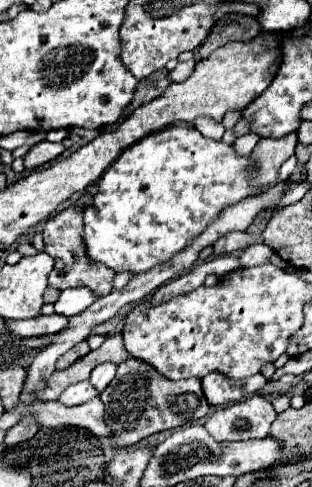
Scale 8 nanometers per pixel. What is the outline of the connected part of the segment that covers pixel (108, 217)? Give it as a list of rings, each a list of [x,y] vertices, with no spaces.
[[[168,127],[168,129],[164,129],[164,131],[152,133],[150,137],[144,137],[144,139],[138,141],[136,145],[128,147],[128,149],[118,157],[118,161],[104,173],[104,177],[102,177],[100,183],[98,183],[98,193],[96,193],[94,199],[92,199],[92,205],[84,211],[84,233],[82,233],[82,237],[84,237],[84,241],[86,241],[86,255],[88,255],[88,259],[94,261],[94,263],[102,263],[102,265],[110,267],[114,273],[124,273],[124,271],[128,271],[128,273],[132,273],[132,275],[140,275],[140,273],[152,269],[154,265],[160,265],[160,263],[168,261],[170,257],[174,257],[176,253],[180,253],[184,247],[188,247],[188,243],[192,243],[192,241],[220,215],[220,211],[226,209],[228,205],[240,203],[242,199],[252,197],[252,195],[260,195],[260,193],[268,191],[270,187],[288,181],[288,177],[290,177],[292,171],[296,169],[296,157],[290,157],[290,159],[280,167],[280,173],[278,173],[276,183],[272,183],[272,185],[268,185],[268,187],[264,187],[264,189],[252,189],[252,185],[250,185],[250,181],[252,181],[252,177],[254,177],[254,167],[256,167],[256,163],[254,163],[254,159],[252,159],[250,155],[242,157],[242,155],[236,153],[234,145],[228,145],[228,143],[224,143],[224,141],[208,139],[208,137],[200,135],[194,127]]]

